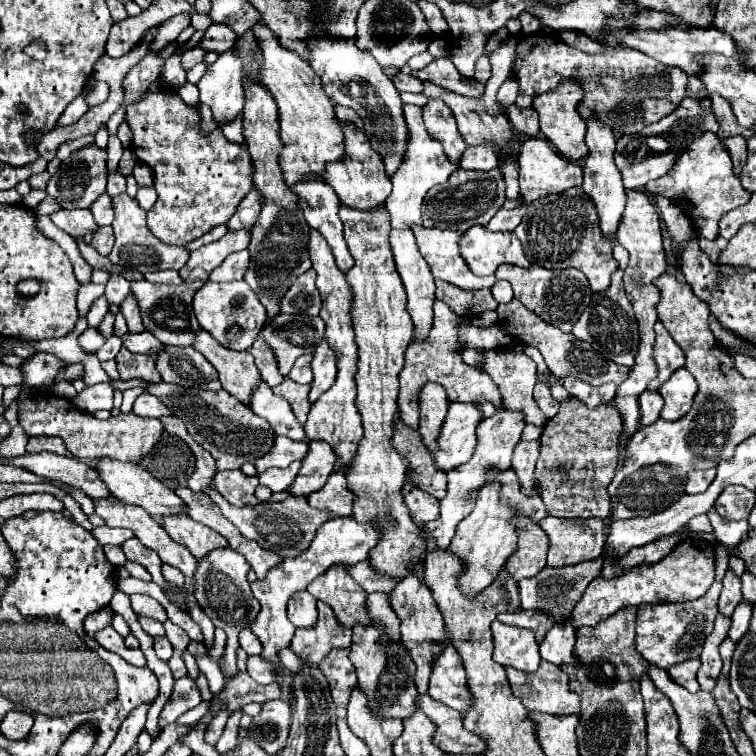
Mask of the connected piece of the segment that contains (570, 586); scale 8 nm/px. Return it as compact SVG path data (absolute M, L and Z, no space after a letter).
M597 557L595 561L583 561L579 565L565 565L563 569L551 569L545 567L531 579L519 581L519 595L521 595L521 609L541 609L551 611L555 621L567 621L571 617L571 609L575 607L575 601L583 595L583 589L599 577L603 571L603 557Z

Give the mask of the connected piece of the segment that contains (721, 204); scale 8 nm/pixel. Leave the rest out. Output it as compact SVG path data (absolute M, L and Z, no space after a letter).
M705 132L700 138L689 143L671 167L671 171L655 181L649 181L645 189L653 197L663 195L679 203L689 201L691 217L695 221L693 227L705 239L715 239L719 235L717 223L727 211L745 205L751 199L751 191L745 191L741 179L733 173L731 157L727 153L724 140L712 132Z

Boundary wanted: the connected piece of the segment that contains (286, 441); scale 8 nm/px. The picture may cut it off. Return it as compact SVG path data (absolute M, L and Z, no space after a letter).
M277 437L273 449L265 457L259 457L259 461L255 461L257 473L263 473L271 467L287 467L293 461L301 461L305 459L307 451L309 451L307 441L291 441L289 437Z

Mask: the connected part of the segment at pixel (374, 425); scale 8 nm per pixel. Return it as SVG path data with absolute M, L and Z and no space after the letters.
M341 203L339 219L345 225L345 241L355 259L353 269L345 277L353 293L351 319L355 329L355 343L359 347L359 361L355 373L355 385L357 385L355 405L363 417L363 429L365 429L357 455L345 471L347 485L357 495L353 517L357 521L383 523L387 515L391 515L395 525L383 525L383 539L369 553L371 565L379 573L387 573L393 577L407 577L409 573L423 577L423 563L415 567L409 565L409 559L421 555L425 551L425 545L421 539L421 529L411 521L409 509L401 495L401 487L405 483L407 459L401 457L391 445L393 419L399 417L397 375L403 367L405 349L413 339L413 323L405 309L407 297L403 293L403 283L395 269L393 253L389 247L389 217L385 205L383 209L359 211L359 209L347 209L347 205Z

